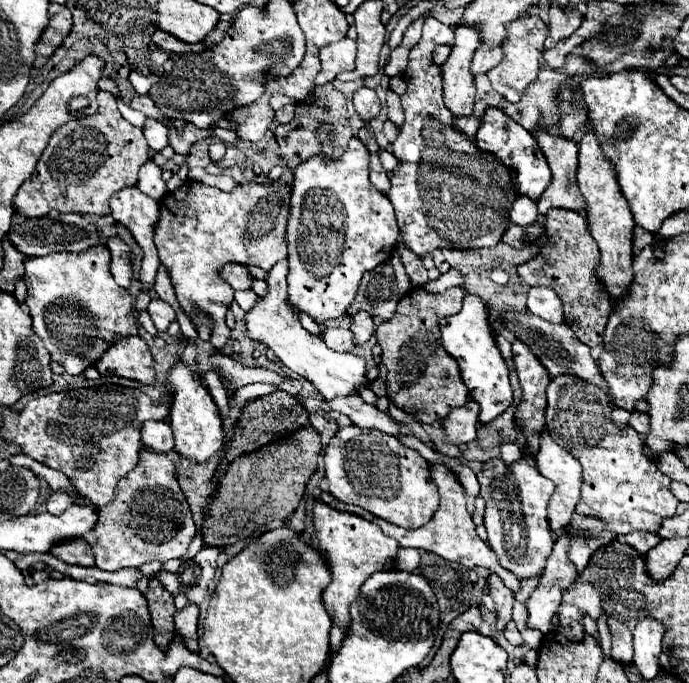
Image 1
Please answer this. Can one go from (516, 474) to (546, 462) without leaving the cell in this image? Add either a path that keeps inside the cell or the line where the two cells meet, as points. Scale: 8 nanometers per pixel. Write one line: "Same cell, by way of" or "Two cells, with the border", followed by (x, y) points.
Two cells, with the border (534, 456), (533, 464), (537, 471), (544, 478), (550, 479), (554, 483), (554, 492), (552, 492), (548, 504), (548, 520), (555, 536)

